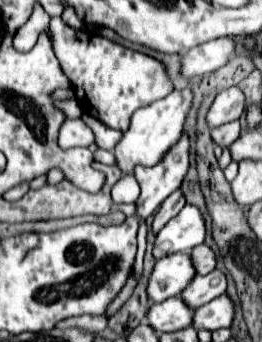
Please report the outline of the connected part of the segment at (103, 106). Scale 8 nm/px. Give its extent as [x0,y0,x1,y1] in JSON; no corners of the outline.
[50,18,174,132]

